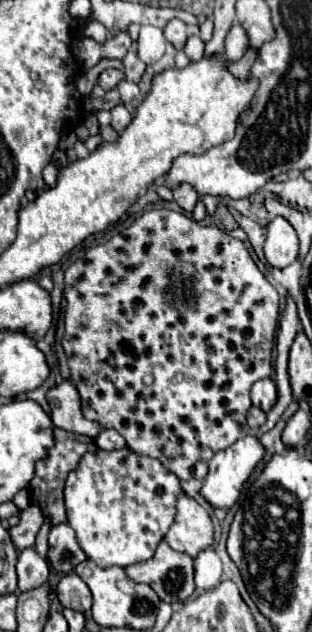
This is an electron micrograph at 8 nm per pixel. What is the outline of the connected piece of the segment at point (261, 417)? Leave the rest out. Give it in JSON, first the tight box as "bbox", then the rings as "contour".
{"bbox":[247,406,265,432],"contour":[[[253,406],[251,410],[249,410],[249,416],[247,416],[247,422],[249,422],[249,426],[251,426],[251,430],[253,432],[257,432],[259,430],[259,426],[263,426],[265,424],[265,412],[261,410],[261,408],[257,408],[257,406]]]}

